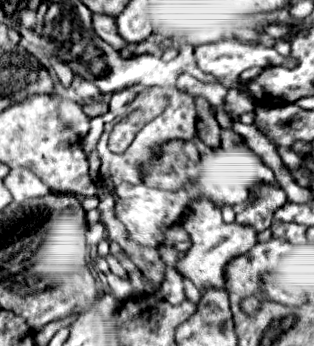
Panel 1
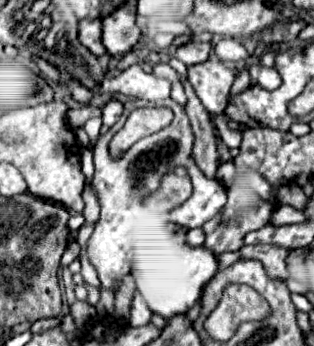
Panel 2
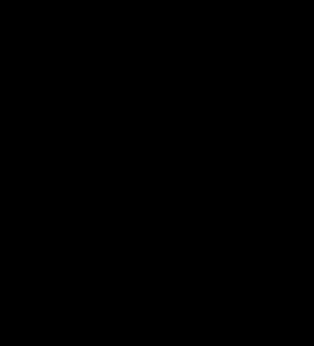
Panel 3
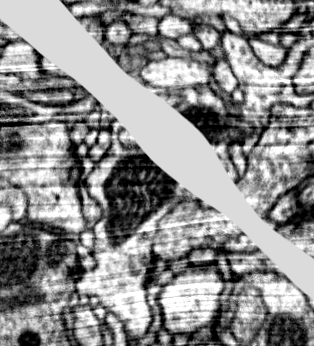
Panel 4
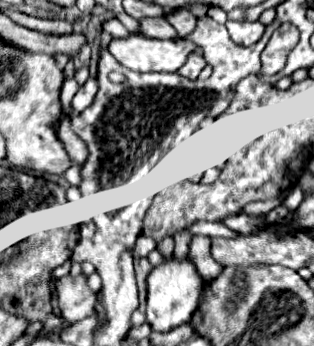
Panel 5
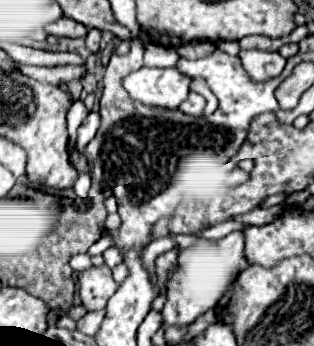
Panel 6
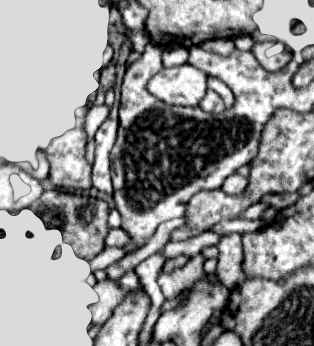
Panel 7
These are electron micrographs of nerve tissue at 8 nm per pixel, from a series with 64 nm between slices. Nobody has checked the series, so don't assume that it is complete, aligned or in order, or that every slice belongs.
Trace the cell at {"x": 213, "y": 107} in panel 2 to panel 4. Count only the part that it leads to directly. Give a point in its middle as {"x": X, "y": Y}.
{"x": 227, "y": 81}

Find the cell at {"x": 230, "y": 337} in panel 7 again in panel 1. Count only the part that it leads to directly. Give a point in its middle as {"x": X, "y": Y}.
{"x": 212, "y": 334}

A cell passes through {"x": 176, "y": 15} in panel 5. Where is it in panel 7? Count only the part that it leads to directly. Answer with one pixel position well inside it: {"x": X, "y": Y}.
{"x": 224, "y": 48}

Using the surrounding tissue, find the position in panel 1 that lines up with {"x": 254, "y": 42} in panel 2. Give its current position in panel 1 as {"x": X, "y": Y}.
{"x": 273, "y": 28}

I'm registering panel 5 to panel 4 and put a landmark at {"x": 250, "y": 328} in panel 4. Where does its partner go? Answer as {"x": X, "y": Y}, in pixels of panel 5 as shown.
{"x": 236, "y": 311}

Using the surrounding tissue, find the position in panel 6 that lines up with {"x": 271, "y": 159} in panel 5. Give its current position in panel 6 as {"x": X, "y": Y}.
{"x": 301, "y": 161}

